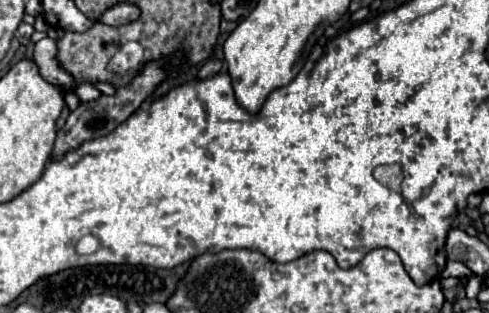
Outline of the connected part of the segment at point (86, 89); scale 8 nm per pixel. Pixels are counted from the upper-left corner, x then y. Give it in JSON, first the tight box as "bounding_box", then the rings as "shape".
{"bounding_box":[76,83,102,101],"shape":[[[82,83],[78,89],[76,89],[76,95],[80,97],[80,101],[92,101],[92,99],[98,99],[102,93],[90,85],[90,83]]]}

